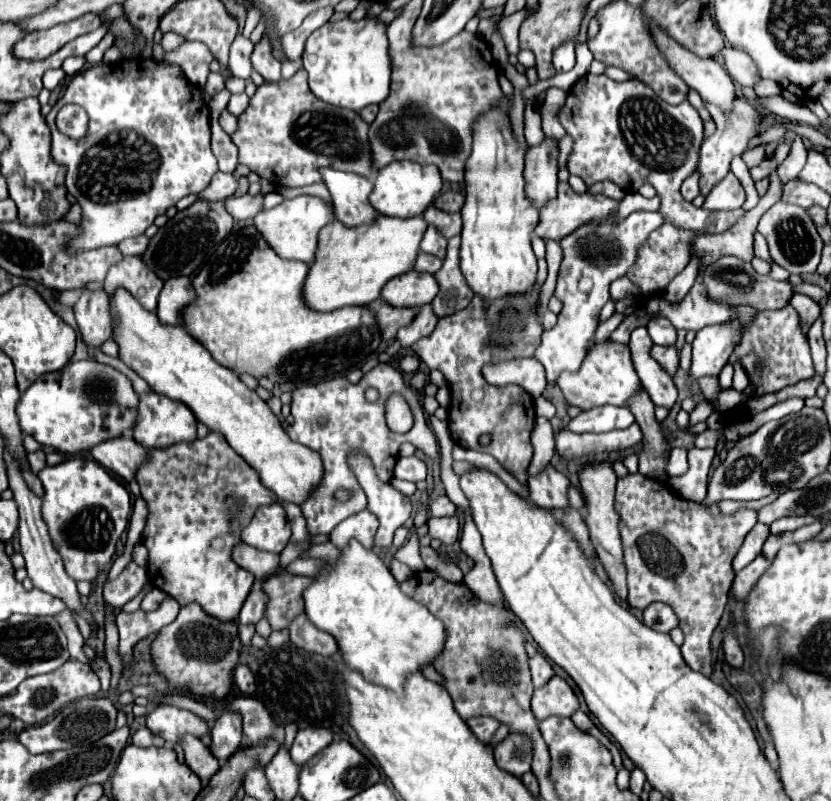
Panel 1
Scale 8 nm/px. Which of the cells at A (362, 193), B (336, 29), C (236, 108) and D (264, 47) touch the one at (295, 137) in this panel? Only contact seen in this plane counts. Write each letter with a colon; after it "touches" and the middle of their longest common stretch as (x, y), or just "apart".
A: touches (342, 170)
B: touches (324, 100)
C: touches (245, 107)
D: touches (272, 80)

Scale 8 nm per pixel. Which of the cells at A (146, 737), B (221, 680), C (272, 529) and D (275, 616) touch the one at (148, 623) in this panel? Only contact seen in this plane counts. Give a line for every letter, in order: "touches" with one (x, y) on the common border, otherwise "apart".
A: apart
B: touches (171, 621)
C: apart
D: apart

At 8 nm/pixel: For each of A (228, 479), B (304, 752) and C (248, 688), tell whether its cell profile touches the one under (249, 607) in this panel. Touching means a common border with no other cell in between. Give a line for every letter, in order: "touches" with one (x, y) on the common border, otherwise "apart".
A: touches (245, 599)
B: apart
C: apart

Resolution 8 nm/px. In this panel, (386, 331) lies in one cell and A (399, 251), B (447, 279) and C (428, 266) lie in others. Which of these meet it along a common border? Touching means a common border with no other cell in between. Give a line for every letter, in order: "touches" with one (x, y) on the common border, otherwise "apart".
A: touches (371, 301)
B: apart
C: apart

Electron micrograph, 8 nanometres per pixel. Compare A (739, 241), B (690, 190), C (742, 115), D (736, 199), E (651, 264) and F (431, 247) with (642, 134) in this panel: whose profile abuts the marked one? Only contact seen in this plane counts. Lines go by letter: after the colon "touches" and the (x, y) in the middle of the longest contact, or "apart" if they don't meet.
A: touches (725, 229)
B: touches (681, 185)
C: touches (699, 153)
D: touches (720, 209)
E: touches (681, 227)
F: apart

